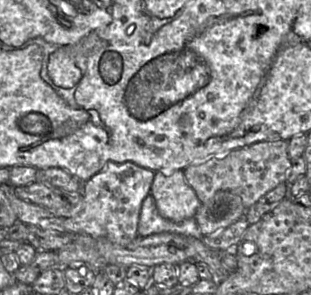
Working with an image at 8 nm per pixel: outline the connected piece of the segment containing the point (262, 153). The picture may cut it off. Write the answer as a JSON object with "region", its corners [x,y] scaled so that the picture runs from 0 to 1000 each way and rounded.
{"region":[[[916,475],[849,478],[717,525],[691,525],[659,549],[595,569],[592,597],[646,688],[672,681],[704,647],[736,647],[772,664],[797,708],[855,654],[923,617],[939,566],[926,488]]]}

